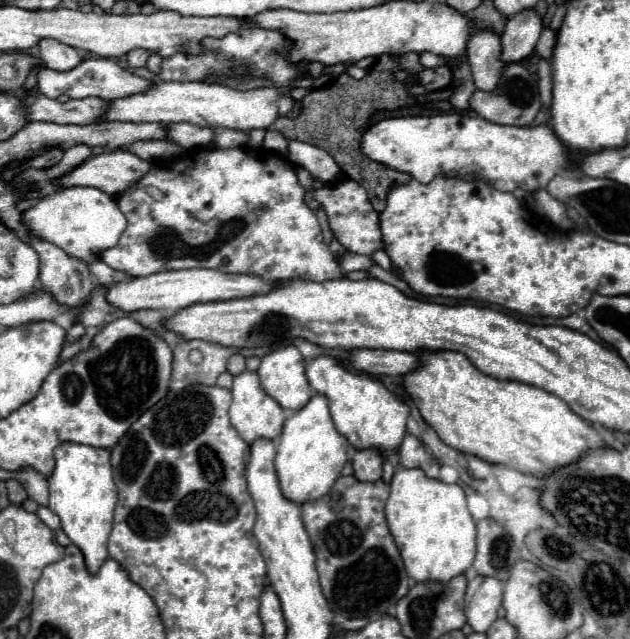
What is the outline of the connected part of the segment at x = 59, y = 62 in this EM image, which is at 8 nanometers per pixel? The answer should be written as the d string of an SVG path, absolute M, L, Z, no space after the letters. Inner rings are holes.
M42 39L38 47L40 47L40 57L44 65L54 71L70 71L82 61L82 57L76 53L74 47L62 45L54 39Z

